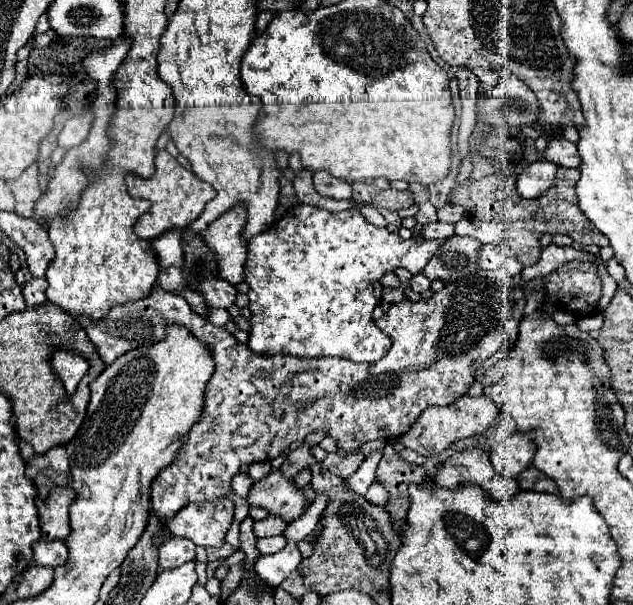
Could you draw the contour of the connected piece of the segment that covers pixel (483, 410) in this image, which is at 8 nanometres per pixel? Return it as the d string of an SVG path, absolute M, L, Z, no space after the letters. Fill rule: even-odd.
M463 395L461 399L457 399L453 405L449 407L429 407L425 409L417 421L409 427L409 431L405 433L405 437L401 437L401 441L405 443L405 447L421 453L421 455L437 455L441 451L445 451L447 445L451 445L451 441L461 441L473 435L481 435L485 433L493 421L497 419L497 407L493 405L493 401L489 401L487 397L469 397Z

